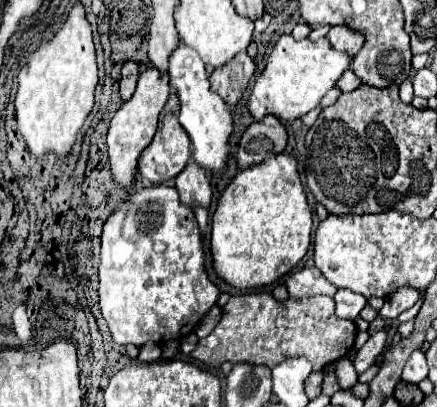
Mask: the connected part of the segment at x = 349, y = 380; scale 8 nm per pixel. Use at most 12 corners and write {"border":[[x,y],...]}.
{"border":[[349,357],[335,361],[341,389],[357,383],[357,371]]}

